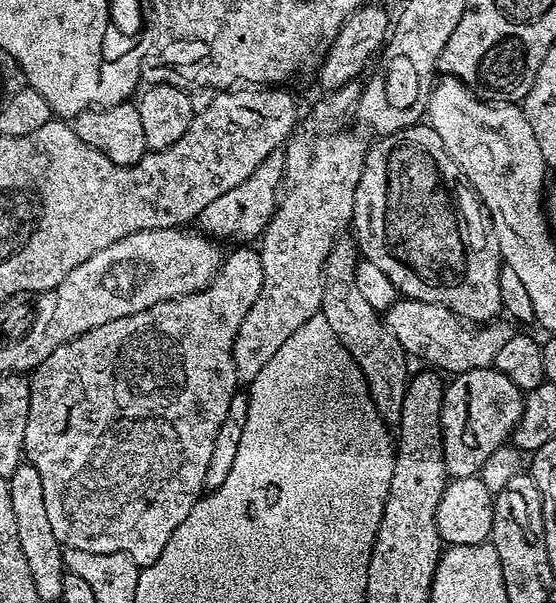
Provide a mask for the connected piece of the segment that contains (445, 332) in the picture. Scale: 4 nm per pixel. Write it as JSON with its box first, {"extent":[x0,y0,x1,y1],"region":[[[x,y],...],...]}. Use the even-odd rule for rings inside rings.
{"extent":[383,299,515,375],"region":[[[399,299],[384,310],[383,320],[389,329],[395,329],[395,339],[399,339],[410,358],[418,357],[429,364],[426,366],[446,374],[449,372],[449,375],[490,368],[495,355],[499,355],[499,347],[503,347],[503,343],[507,343],[507,339],[511,339],[515,332],[514,326],[505,319],[476,325],[439,303],[408,299]]]}

